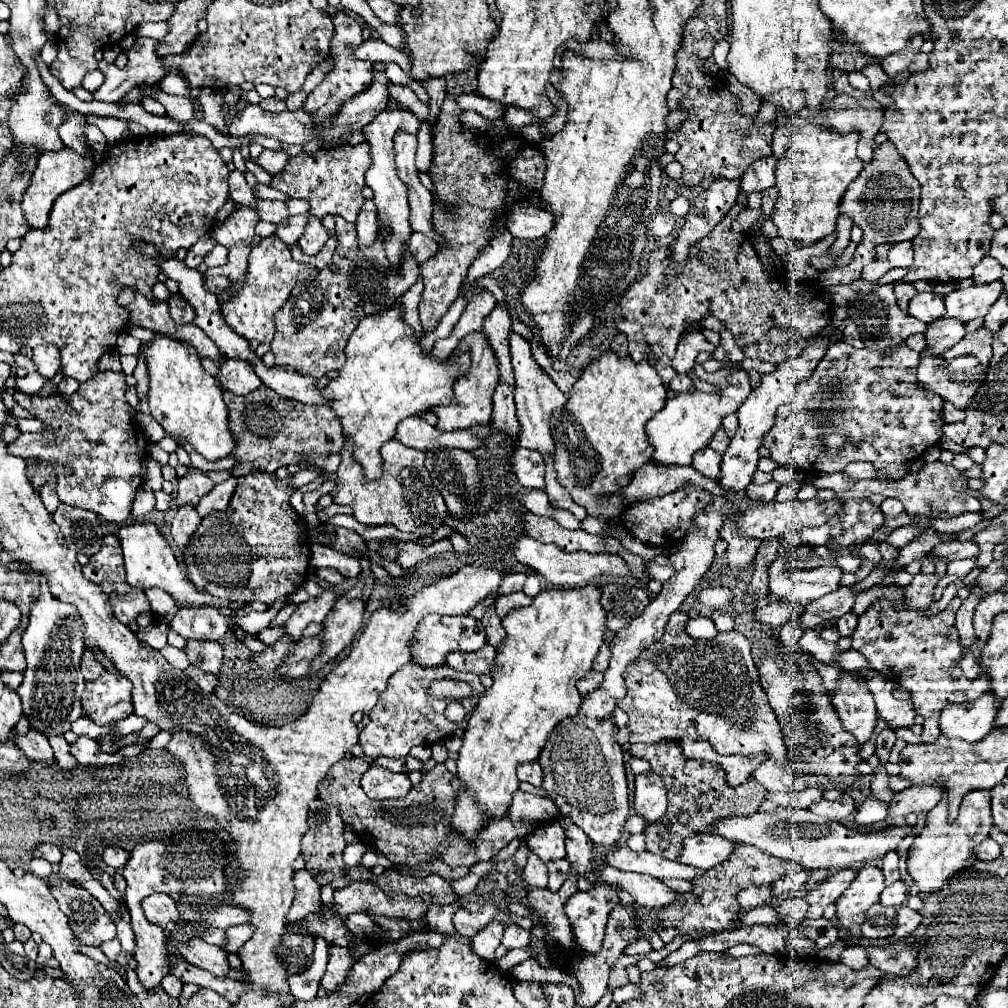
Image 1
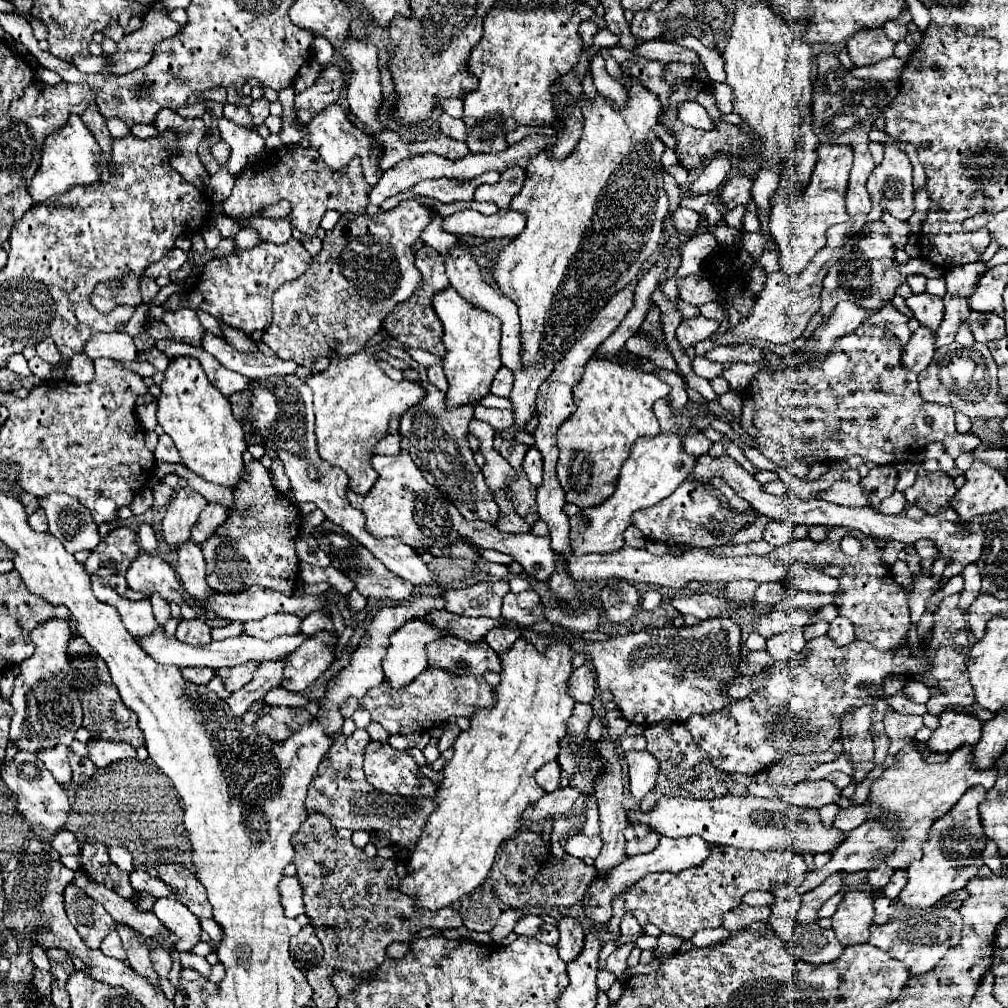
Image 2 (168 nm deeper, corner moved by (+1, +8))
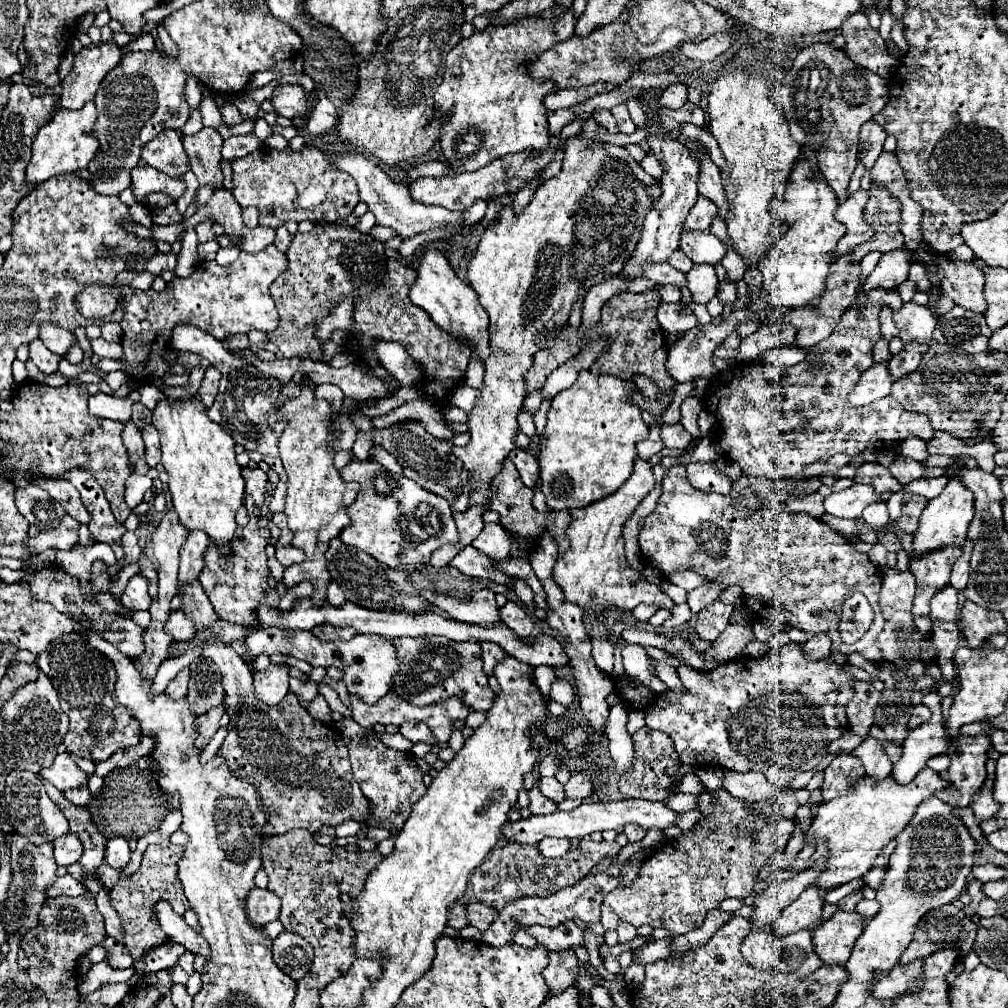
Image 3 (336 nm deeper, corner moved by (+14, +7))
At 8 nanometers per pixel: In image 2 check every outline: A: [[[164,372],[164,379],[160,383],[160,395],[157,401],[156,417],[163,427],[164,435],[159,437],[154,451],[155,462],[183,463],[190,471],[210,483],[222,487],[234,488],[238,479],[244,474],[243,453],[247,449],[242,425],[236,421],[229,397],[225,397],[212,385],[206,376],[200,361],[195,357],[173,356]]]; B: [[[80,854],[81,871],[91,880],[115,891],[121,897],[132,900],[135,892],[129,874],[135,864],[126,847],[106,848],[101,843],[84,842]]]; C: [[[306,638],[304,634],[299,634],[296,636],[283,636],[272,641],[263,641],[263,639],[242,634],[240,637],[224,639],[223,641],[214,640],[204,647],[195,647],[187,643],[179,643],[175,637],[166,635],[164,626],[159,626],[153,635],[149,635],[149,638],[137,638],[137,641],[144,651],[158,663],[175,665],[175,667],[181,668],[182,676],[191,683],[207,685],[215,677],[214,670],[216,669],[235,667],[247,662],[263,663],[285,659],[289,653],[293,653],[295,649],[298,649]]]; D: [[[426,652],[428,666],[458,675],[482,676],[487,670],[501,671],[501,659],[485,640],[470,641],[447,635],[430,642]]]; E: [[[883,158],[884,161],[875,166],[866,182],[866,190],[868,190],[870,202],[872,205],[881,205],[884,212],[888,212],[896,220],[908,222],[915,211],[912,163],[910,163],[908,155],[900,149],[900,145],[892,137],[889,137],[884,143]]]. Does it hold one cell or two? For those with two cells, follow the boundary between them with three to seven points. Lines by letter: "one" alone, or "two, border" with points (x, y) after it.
A: two, border (165, 434), (171, 438), (181, 457), (181, 462)
B: two, border (108, 848), (106, 851), (108, 858), (119, 869), (129, 873)
C: two, border (181, 668), (184, 666), (207, 666), (213, 670)
D: one
E: one

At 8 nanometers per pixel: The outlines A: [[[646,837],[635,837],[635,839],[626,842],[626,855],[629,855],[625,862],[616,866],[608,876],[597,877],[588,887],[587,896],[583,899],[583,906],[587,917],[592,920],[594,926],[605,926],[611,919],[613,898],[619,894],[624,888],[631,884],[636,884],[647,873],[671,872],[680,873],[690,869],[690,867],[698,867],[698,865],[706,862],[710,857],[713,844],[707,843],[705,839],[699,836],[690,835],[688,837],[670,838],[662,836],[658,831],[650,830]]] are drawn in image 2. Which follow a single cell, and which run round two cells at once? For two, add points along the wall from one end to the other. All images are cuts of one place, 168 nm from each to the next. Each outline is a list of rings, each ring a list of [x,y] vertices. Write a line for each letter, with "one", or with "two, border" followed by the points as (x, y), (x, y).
A: two, border (663, 836), (651, 851), (634, 854), (629, 857)

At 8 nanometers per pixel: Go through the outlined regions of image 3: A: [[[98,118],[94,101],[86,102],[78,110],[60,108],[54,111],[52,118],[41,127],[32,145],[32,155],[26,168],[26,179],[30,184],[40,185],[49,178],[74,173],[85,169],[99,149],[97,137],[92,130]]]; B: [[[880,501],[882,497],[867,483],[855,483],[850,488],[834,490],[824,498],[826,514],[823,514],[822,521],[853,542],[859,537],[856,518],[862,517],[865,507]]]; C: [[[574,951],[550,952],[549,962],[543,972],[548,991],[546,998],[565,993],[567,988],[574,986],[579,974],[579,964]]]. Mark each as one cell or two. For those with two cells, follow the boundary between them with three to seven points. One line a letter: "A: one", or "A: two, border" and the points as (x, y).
A: one
B: two, border (826, 513), (841, 517), (855, 520)
C: one

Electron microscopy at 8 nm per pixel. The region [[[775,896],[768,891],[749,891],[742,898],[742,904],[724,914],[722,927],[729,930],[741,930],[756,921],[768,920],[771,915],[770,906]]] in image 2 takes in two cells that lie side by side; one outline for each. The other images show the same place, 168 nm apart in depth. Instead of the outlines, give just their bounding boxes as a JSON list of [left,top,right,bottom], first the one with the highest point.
[[742,890,775,906],[722,903,771,930]]

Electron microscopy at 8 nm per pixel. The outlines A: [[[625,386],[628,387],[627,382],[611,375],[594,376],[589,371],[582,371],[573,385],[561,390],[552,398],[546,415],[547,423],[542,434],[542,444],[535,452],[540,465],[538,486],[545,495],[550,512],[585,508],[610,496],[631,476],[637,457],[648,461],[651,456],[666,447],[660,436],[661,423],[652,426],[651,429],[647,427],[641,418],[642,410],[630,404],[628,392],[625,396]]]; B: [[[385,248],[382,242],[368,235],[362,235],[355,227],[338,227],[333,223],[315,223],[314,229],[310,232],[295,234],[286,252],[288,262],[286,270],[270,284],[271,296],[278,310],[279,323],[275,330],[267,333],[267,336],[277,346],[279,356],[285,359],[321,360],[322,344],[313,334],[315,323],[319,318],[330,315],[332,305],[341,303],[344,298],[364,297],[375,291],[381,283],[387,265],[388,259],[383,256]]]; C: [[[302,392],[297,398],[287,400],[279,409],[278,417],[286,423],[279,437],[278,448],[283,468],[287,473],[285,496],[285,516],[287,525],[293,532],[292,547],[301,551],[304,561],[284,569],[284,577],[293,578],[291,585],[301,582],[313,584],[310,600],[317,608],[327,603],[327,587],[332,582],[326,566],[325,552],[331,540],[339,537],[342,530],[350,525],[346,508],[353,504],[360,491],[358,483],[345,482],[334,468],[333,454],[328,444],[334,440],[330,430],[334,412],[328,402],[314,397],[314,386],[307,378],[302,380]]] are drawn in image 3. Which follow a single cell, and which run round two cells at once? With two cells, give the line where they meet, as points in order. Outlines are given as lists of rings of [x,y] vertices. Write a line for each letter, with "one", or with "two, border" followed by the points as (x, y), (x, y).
A: two, border (650, 429), (647, 436), (635, 445), (638, 456)
B: one
C: one

